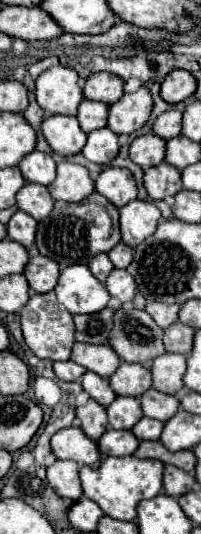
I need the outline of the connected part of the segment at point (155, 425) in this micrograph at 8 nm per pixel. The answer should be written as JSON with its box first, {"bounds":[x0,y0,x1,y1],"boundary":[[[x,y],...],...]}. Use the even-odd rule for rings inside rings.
{"bounds":[133,418,163,440],"boundary":[[[141,418],[135,426],[133,426],[133,434],[139,440],[159,440],[163,430],[163,422],[159,420],[151,420],[151,418]]]}

